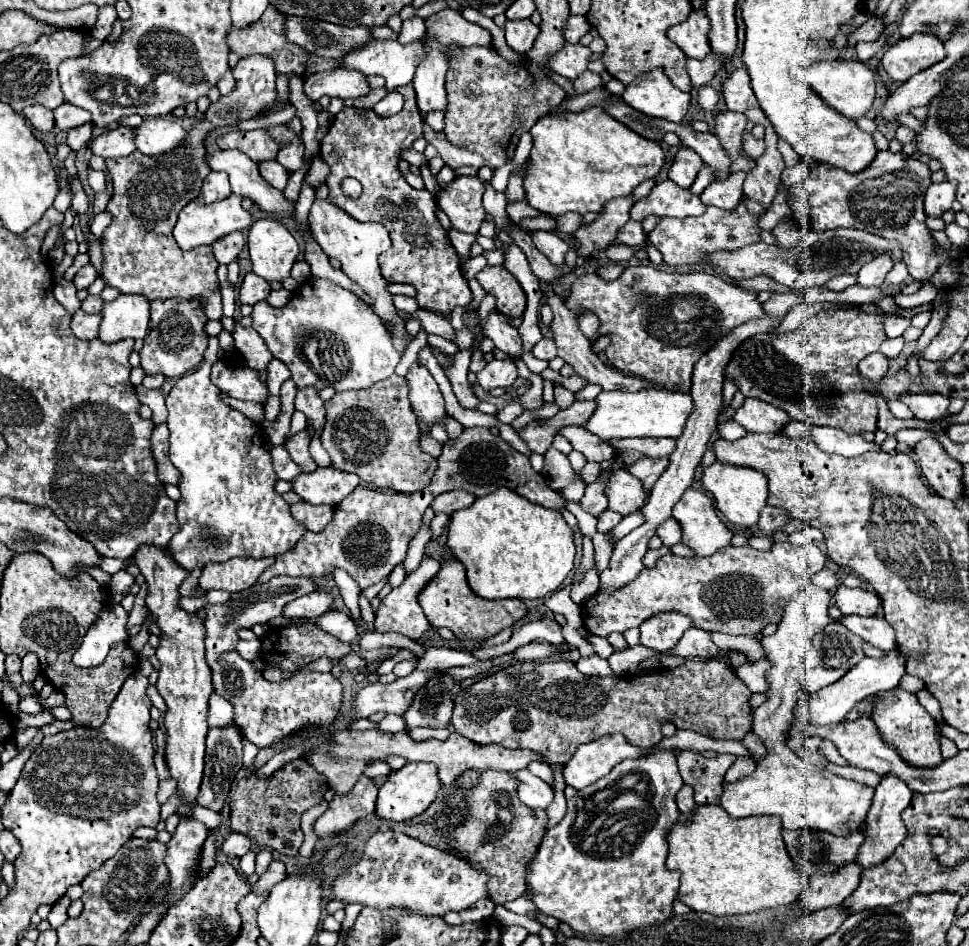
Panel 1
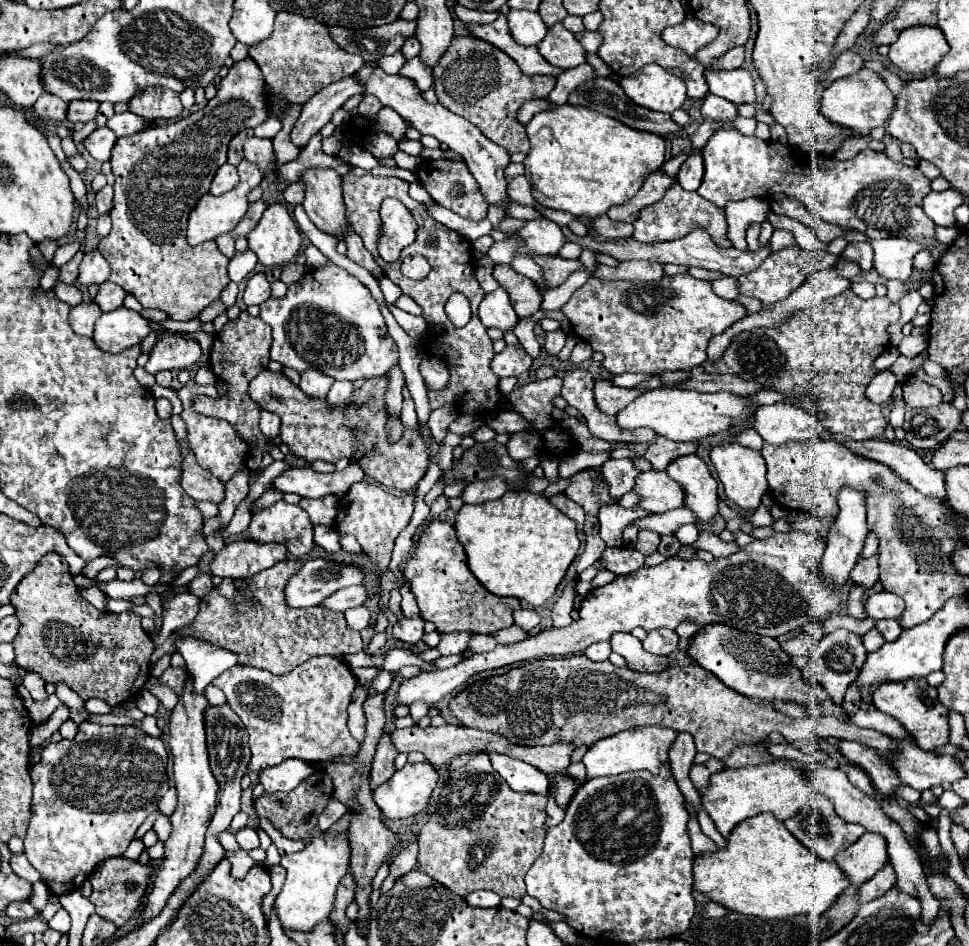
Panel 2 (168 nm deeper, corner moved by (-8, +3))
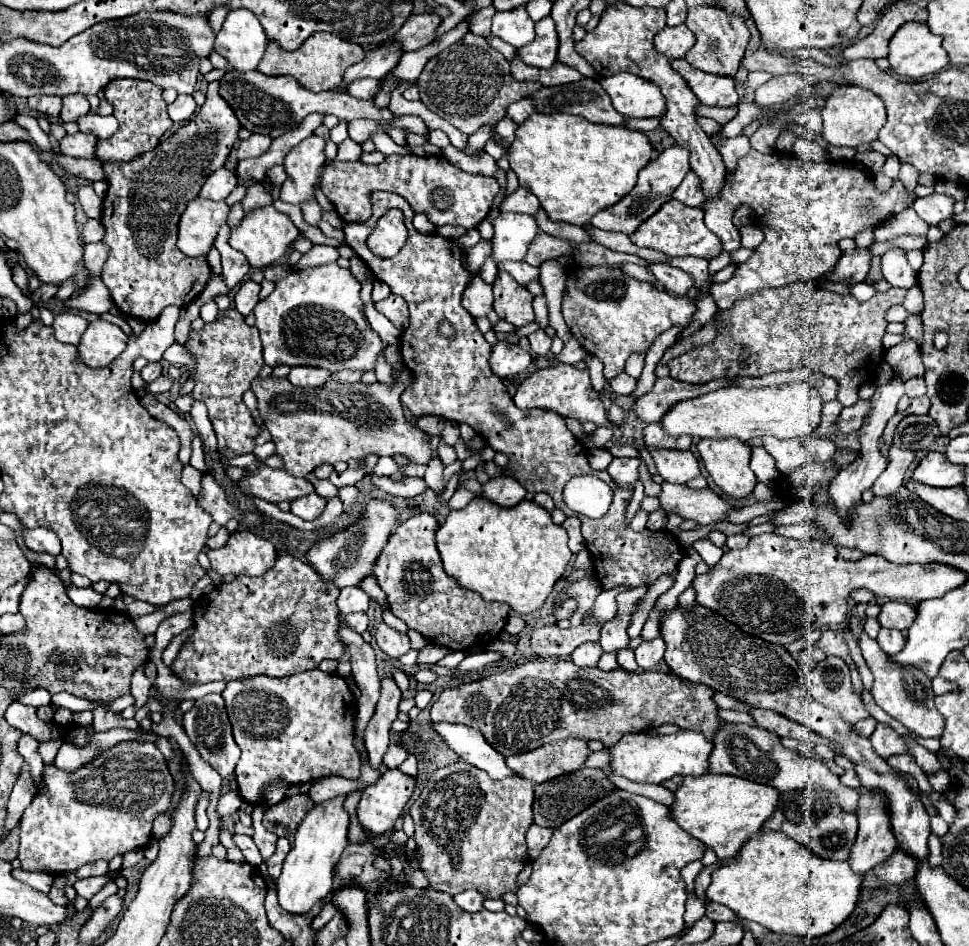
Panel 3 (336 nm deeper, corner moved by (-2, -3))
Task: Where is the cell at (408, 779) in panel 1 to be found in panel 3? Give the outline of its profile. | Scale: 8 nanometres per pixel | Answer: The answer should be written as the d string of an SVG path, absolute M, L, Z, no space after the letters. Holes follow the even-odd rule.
M388 769L376 783L362 791L358 803L358 819L370 835L382 835L394 829L396 819L402 815L412 793L416 779L400 769Z

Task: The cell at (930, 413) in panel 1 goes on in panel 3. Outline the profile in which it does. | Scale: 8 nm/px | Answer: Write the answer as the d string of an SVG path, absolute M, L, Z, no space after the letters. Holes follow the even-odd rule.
M910 379L904 387L906 387L906 395L908 395L910 399L914 399L914 397L924 397L924 395L926 395L924 379Z

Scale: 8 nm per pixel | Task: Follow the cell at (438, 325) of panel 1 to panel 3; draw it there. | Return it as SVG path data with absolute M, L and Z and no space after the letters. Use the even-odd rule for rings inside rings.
M390 295L388 299L384 299L384 301L380 301L380 303L374 303L374 307L376 307L378 313L386 315L386 317L394 323L394 327L406 329L406 323L410 321L410 317L408 317L406 301L404 301L402 297Z

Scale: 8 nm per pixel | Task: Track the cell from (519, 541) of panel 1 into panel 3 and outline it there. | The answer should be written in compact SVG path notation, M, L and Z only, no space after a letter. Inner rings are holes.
M474 497L464 509L450 511L446 523L436 531L436 543L444 571L462 587L480 593L486 601L508 603L522 615L546 603L572 557L564 527L556 525L544 507L526 499L506 509Z

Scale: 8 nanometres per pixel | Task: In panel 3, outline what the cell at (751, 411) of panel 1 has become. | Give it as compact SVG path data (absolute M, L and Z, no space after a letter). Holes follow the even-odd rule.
M772 435L762 437L762 445L774 457L778 471L794 471L800 465L812 461L830 461L836 453L836 445L824 437L796 437L796 439L776 439Z

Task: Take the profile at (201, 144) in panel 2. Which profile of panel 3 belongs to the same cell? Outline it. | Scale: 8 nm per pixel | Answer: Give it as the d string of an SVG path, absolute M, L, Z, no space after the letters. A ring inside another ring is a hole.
M212 81L208 85L206 103L198 109L198 113L184 127L180 127L166 141L162 141L156 149L142 153L132 161L102 161L104 173L108 177L108 191L102 211L102 225L106 229L102 241L108 245L108 259L102 271L102 283L110 289L112 301L124 315L154 321L168 305L176 305L180 309L188 307L212 279L208 259L182 255L176 241L180 215L184 213L186 205L198 197L208 175L224 167L224 161L242 129L232 107L222 99L220 85L220 81Z

